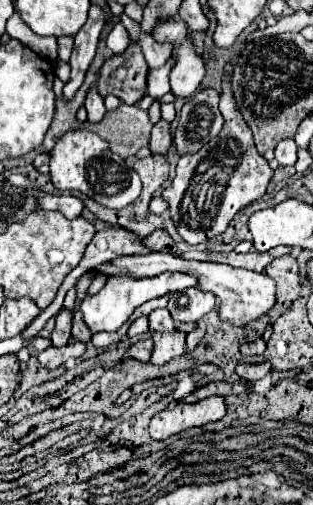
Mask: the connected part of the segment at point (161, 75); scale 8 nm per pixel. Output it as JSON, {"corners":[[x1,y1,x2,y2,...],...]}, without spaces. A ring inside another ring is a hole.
{"corners":[[167,59,167,63,159,69,151,69,149,71,149,95,153,99,169,93,169,73,171,73,171,67,173,67,173,59]]}

